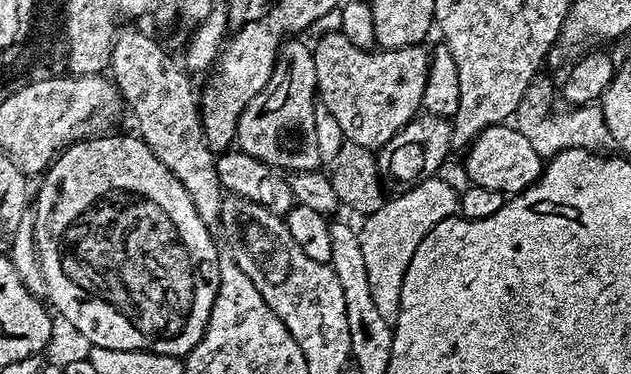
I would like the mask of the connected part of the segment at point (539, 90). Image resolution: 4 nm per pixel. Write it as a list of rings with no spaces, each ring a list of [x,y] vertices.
[[[537,76],[526,88],[526,96],[518,104],[514,115],[514,125],[517,130],[534,144],[534,152],[538,152],[541,159],[553,158],[558,152],[578,148],[593,152],[607,151],[607,146],[613,145],[612,133],[604,119],[604,111],[599,105],[589,104],[586,106],[572,106],[552,114],[552,105],[558,102],[558,94],[552,91],[552,82],[545,76]]]

